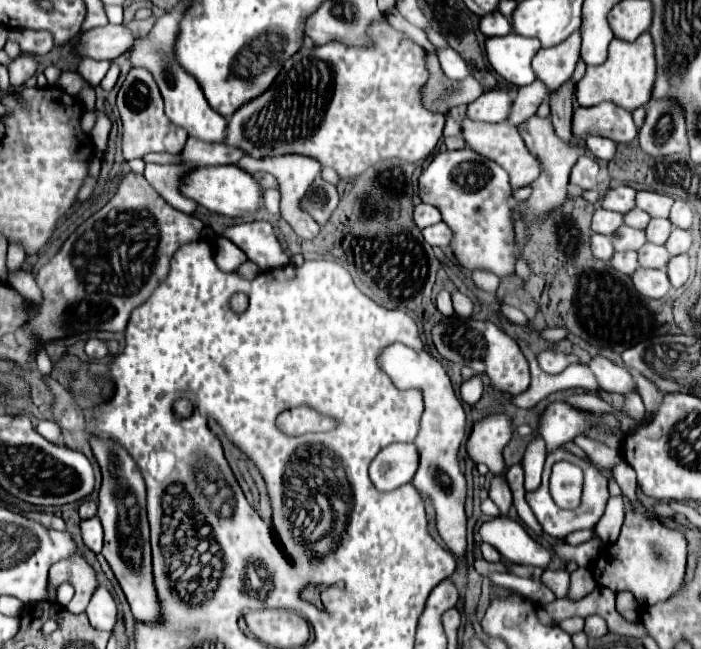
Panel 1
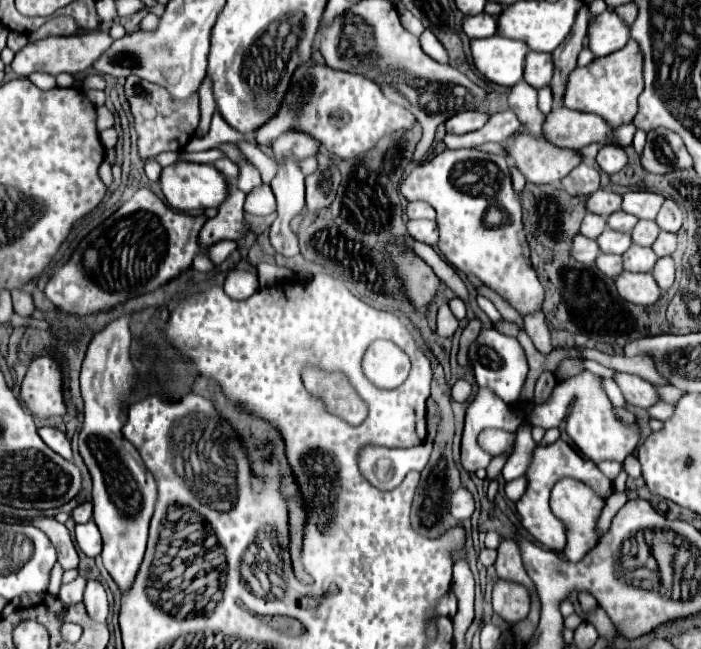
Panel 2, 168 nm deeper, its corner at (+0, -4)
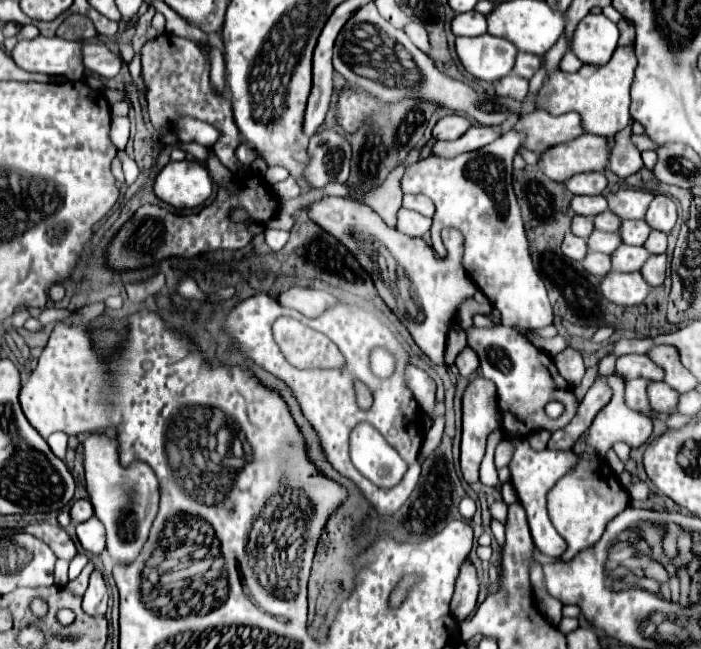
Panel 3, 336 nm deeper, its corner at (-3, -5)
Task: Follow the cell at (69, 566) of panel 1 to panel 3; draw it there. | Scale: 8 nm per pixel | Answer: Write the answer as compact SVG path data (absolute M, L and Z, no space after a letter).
M37 522L37 524L31 524L31 526L23 528L23 532L33 534L35 538L41 538L45 544L49 544L57 558L71 560L77 554L77 548L75 548L73 540L69 538L69 534L59 524L53 526L49 522Z

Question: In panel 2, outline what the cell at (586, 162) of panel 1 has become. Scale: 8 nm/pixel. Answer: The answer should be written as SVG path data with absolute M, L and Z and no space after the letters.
M580 163L574 167L564 179L562 179L562 189L568 191L570 195L590 195L598 191L600 187L600 175L594 167Z

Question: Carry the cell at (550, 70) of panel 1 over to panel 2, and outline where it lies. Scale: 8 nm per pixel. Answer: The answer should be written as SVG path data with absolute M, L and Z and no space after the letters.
M530 51L526 55L526 67L524 67L524 81L528 81L532 87L542 89L550 85L554 77L554 61L550 53L536 53Z

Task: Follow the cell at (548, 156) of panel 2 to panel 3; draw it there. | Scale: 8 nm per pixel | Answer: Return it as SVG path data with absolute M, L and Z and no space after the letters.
M581 134L571 142L553 146L541 154L541 170L555 182L565 182L579 172L603 172L609 162L609 140L605 136Z

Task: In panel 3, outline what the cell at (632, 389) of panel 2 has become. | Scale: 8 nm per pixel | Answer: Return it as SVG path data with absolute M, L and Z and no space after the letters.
M653 382L649 386L649 400L651 400L651 408L655 412L673 414L677 408L677 398L679 398L679 392L673 390L665 382Z

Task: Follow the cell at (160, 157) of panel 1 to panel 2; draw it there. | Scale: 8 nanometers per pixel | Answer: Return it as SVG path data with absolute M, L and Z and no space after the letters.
M208 149L208 151L200 151L200 153L180 151L178 161L186 161L186 163L214 163L220 157L224 157L224 153L220 149Z

